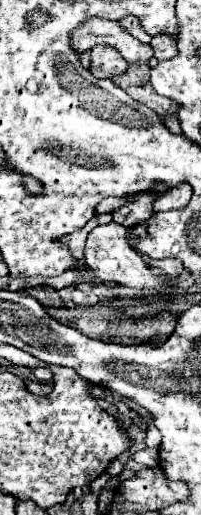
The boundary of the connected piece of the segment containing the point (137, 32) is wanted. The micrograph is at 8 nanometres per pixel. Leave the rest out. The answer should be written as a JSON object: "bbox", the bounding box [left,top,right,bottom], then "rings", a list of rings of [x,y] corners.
{"bbox":[120,16,152,44],"rings":[[[124,16],[124,18],[120,20],[120,24],[122,24],[122,28],[124,28],[124,30],[128,30],[128,32],[130,32],[134,38],[138,38],[140,42],[146,42],[146,44],[150,42],[150,38],[152,38],[152,36],[142,28],[142,24],[138,22],[138,18],[136,18],[136,16]]]}

